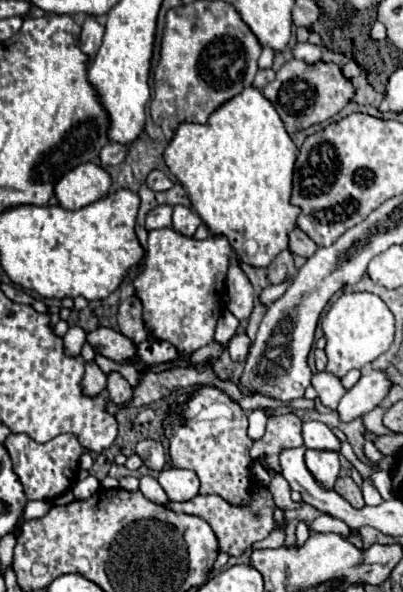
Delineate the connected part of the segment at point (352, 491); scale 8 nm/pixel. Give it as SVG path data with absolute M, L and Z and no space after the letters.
M338 478L336 484L334 484L334 490L336 490L344 500L348 500L354 508L362 508L362 506L364 506L362 492L360 492L360 488L354 484L352 478Z

